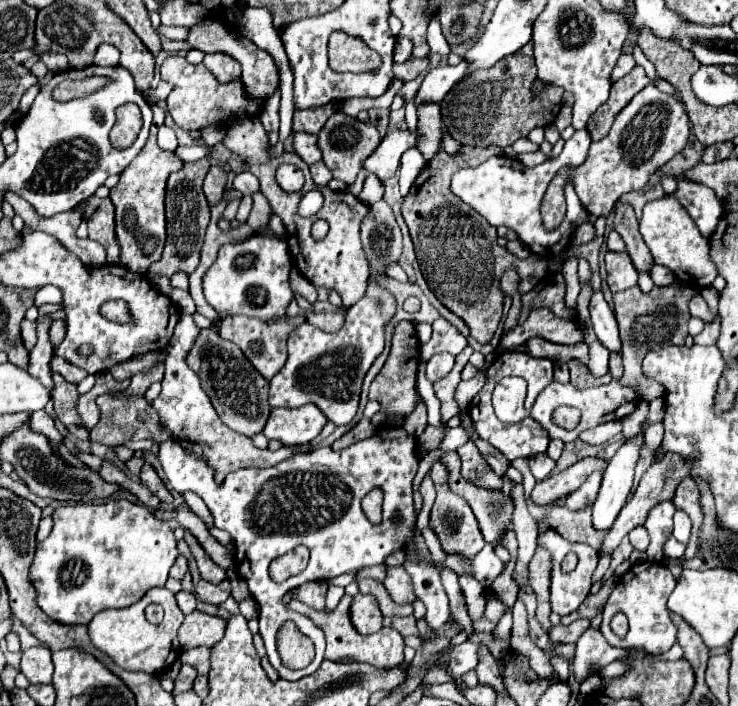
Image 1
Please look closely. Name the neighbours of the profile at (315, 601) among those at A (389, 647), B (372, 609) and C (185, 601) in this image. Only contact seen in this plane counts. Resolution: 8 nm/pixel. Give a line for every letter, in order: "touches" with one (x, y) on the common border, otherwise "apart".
A: touches (308, 605)
B: apart
C: apart

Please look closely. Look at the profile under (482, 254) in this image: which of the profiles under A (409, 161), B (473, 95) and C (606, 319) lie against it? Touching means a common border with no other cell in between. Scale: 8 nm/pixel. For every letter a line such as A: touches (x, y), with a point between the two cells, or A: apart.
A: touches (415, 180)
B: touches (482, 147)
C: apart

